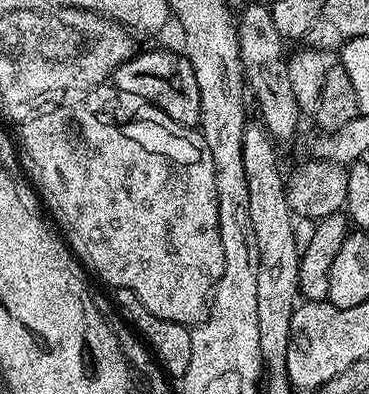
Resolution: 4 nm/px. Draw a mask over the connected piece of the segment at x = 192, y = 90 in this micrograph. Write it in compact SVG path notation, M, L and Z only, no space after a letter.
M150 50L139 54L133 55L110 75L111 85L122 92L142 97L160 111L166 112L175 122L195 127L201 116L201 97L196 73L187 58L177 51L174 53L166 50Z

